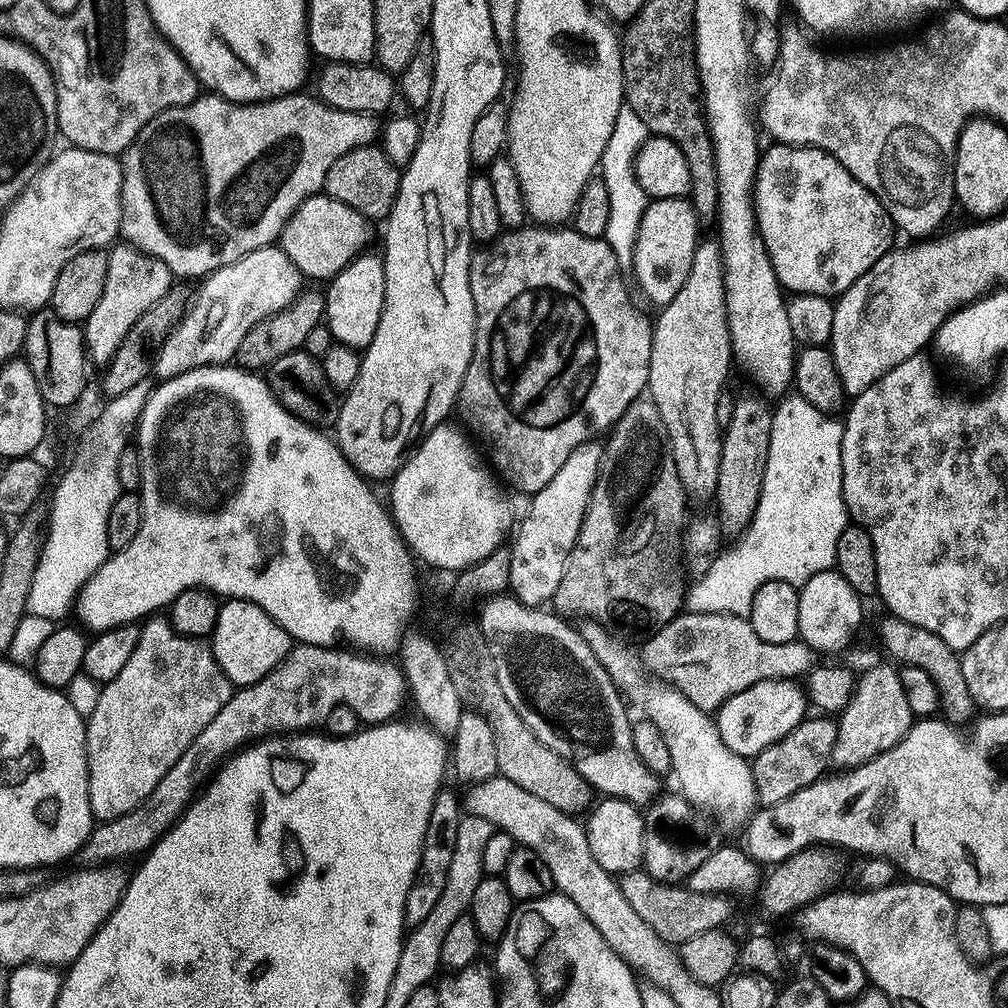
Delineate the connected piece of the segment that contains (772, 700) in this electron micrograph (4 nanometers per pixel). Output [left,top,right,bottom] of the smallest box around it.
[714,679,810,758]

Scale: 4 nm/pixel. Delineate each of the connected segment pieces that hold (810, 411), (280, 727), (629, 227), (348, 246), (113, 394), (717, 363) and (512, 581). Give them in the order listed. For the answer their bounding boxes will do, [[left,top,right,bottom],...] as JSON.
[[687,394,850,618],[78,643,409,866],[599,107,650,265],[278,194,372,282],[100,283,193,400],[646,239,734,497],[509,441,603,607]]

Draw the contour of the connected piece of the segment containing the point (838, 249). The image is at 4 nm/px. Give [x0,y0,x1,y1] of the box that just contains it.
[752,142,894,298]

